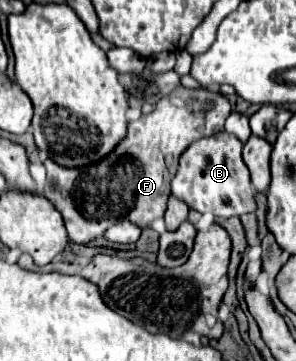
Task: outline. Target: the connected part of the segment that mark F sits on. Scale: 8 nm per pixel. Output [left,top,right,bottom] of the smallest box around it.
[44,85,232,243]

